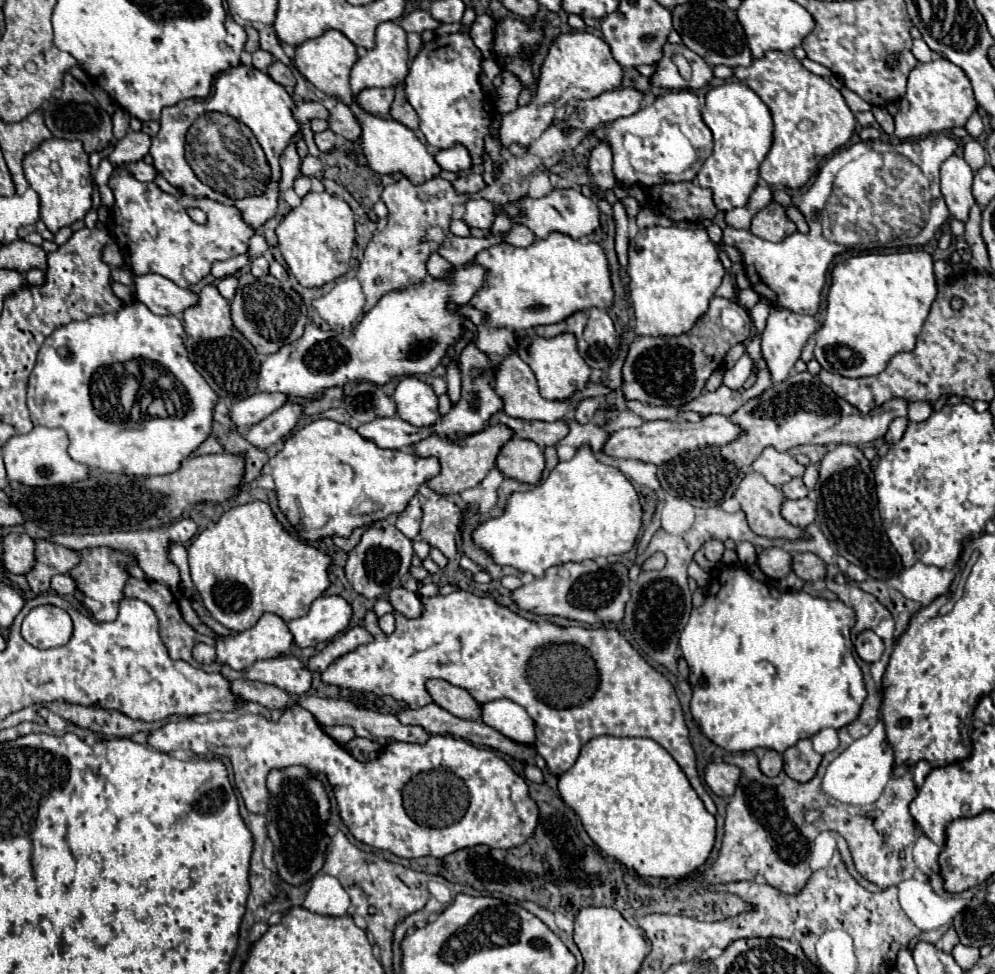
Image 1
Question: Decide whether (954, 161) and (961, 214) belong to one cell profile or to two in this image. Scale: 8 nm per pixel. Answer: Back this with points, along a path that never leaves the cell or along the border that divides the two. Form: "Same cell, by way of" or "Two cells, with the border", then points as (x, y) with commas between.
Same cell, by way of (960, 167), (962, 208)

